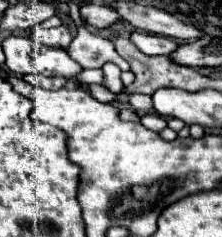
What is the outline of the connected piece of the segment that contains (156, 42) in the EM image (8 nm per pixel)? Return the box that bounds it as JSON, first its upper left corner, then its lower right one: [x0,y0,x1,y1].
[130,31,178,55]

